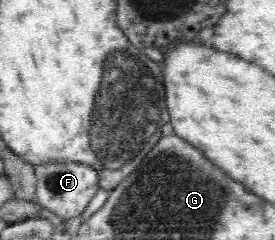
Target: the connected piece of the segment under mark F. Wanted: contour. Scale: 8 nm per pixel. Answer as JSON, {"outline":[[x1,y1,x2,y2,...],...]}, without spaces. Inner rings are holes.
{"outline":[[54,160,34,167,34,197,63,220,80,215,100,188,101,172,81,162]]}

